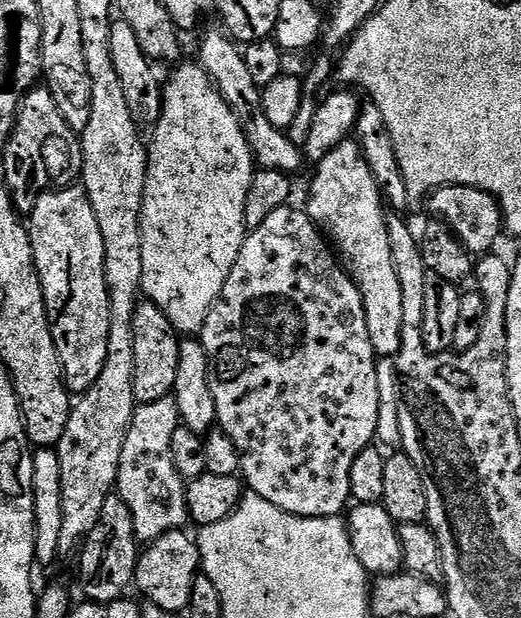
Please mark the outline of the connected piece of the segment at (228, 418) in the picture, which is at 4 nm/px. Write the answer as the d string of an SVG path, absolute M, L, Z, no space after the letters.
M290 204L281 206L279 210L272 212L272 216L268 216L268 220L264 220L264 224L260 224L260 228L247 233L244 244L240 248L240 256L236 260L236 264L220 292L220 296L214 301L214 306L206 314L206 323L202 329L200 341L210 357L210 387L212 388L212 400L216 400L217 425L224 432L228 432L228 436L236 443L236 452L240 452L240 464L242 465L240 474L244 479L245 485L248 487L249 493L264 496L264 500L268 500L268 504L276 504L276 508L301 518L336 518L343 513L342 509L344 509L343 511L347 509L346 501L350 502L352 498L349 484L352 466L355 464L356 458L365 449L372 446L374 433L378 430L378 417L382 414L382 390L378 387L378 365L380 365L380 362L372 348L372 340L368 332L368 320L364 316L364 304L356 284L350 279L350 275L346 273L341 261L336 257L335 251L332 249L331 243L324 237L323 231L318 229L318 225L310 219L305 209L298 208L298 210L293 210L292 207L293 205Z

